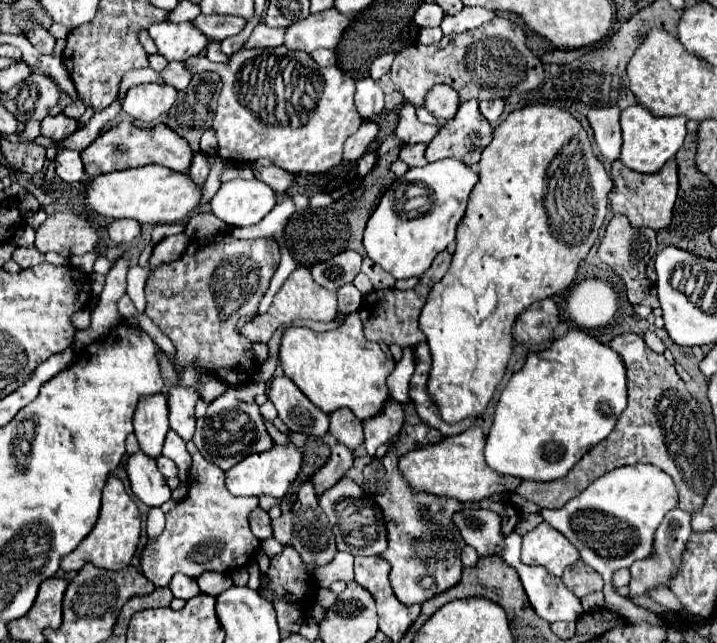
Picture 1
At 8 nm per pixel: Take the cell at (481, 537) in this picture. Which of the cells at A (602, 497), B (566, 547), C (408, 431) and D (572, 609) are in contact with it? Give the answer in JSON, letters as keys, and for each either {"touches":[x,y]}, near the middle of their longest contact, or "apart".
{"A":"apart","B":"apart","C":{"touches":[455,527]},"D":{"touches":[503,546]}}

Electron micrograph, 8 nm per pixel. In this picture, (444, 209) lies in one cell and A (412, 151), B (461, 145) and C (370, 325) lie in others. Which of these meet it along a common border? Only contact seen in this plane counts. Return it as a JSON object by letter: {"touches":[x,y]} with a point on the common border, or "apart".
{"A":{"touches":[418,166]},"B":{"touches":[454,159]},"C":{"touches":[431,263]}}

